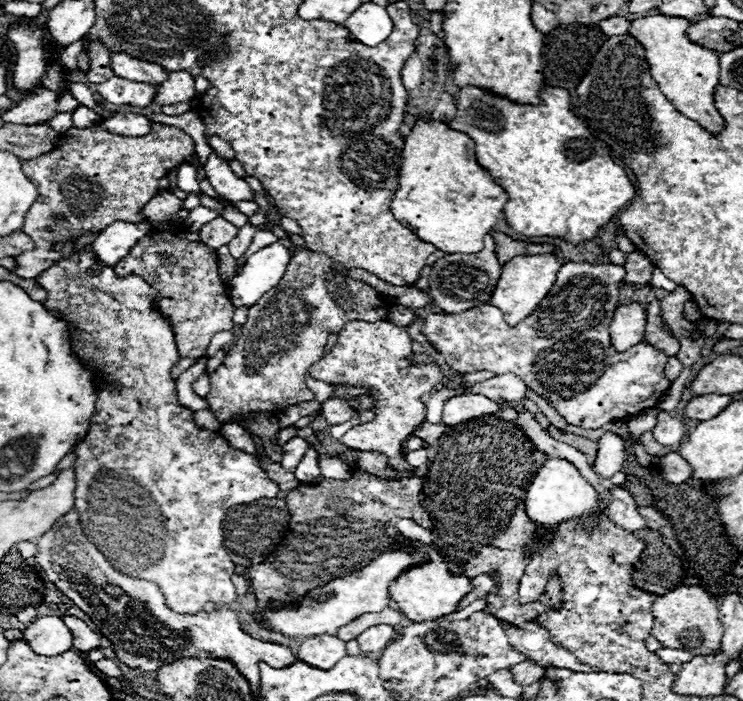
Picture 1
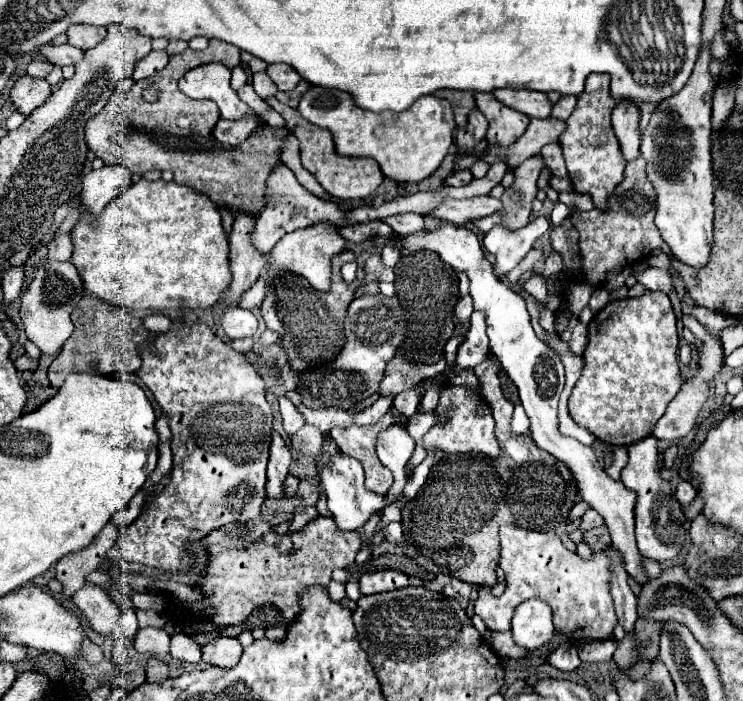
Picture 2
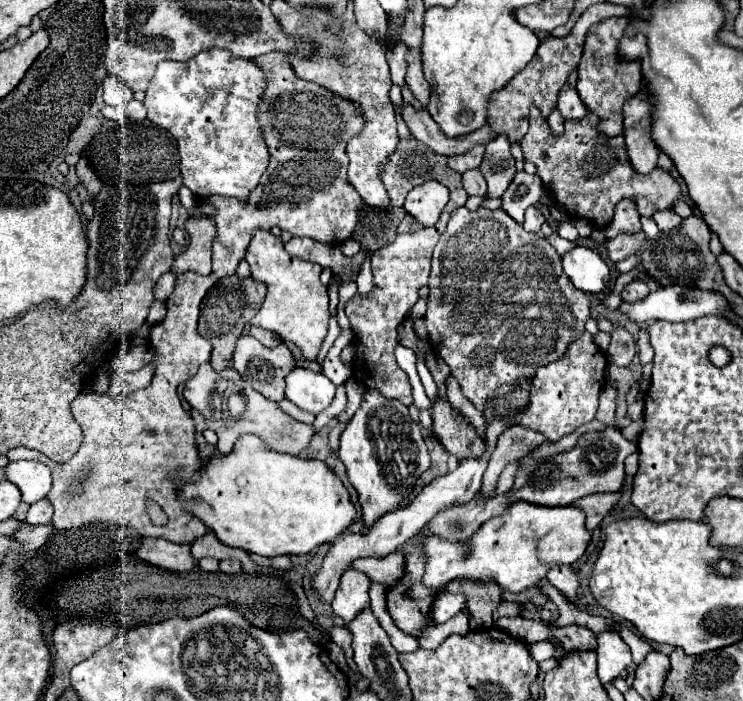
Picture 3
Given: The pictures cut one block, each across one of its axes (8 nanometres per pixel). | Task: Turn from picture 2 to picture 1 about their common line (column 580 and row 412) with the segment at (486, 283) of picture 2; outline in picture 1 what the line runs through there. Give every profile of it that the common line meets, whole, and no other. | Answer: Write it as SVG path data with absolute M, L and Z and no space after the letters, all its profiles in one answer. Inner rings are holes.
M462 394L462 396L454 396L444 404L444 414L442 414L442 422L448 426L472 420L472 418L480 418L480 416L488 416L488 414L496 414L500 410L500 404L496 404L494 400L482 396L482 394Z

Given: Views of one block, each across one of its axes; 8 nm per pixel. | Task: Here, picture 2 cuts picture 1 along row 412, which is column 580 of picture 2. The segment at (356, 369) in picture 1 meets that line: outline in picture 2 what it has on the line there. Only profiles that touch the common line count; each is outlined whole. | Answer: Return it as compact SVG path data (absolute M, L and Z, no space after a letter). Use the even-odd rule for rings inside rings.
M646 292L640 298L612 300L604 310L594 314L588 328L590 336L584 350L584 370L568 400L570 416L598 440L614 446L628 446L652 434L656 422L664 416L668 402L684 384L678 366L676 316L670 298L664 292Z

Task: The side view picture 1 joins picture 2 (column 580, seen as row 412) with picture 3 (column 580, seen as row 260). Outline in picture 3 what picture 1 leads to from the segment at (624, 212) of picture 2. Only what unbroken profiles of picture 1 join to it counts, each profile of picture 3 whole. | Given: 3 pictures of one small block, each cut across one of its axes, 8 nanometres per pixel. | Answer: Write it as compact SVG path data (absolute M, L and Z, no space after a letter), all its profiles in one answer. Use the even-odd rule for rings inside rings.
M458 208L456 212L452 212L452 218L450 218L446 230L442 232L438 244L434 246L432 272L430 272L428 288L430 288L430 296L428 296L428 312L426 312L424 320L426 320L432 350L450 366L450 372L458 380L458 384L462 388L462 394L478 410L484 410L488 400L504 398L506 394L516 390L516 386L520 386L528 378L534 378L534 374L536 374L536 370L540 366L550 364L552 360L560 360L560 356L564 356L564 352L568 350L568 344L572 344L572 340L576 340L576 336L580 336L580 332L584 332L584 324L590 318L590 300L588 300L586 292L580 292L568 280L568 276L564 276L560 254L550 246L550 242L540 234L526 232L516 220L512 220L506 212L500 212L500 210L484 210L484 208L480 208L476 212L470 212L468 208Z

